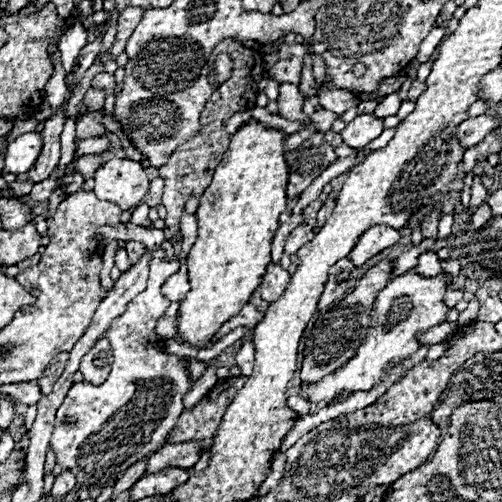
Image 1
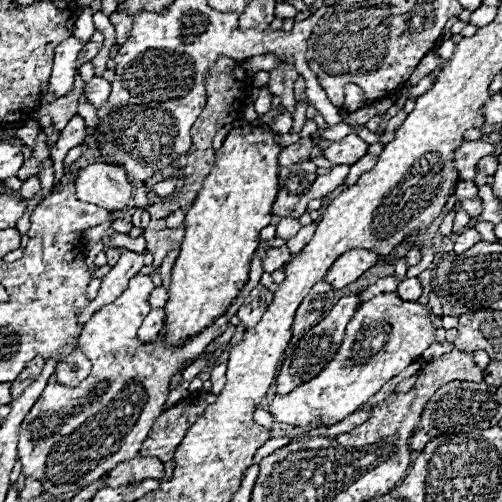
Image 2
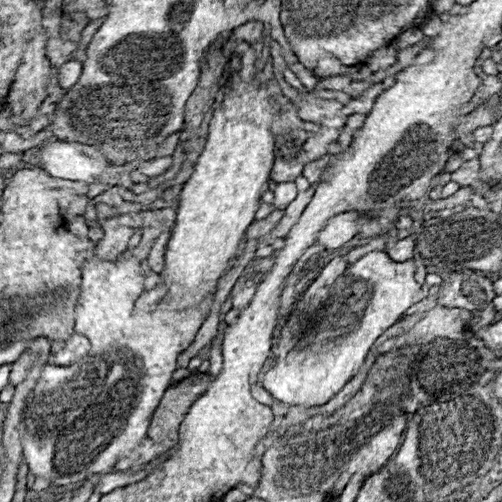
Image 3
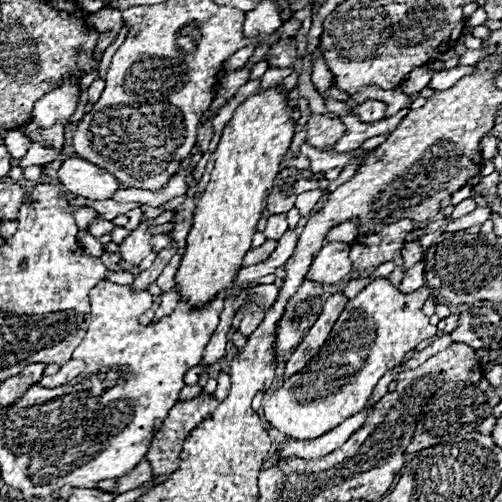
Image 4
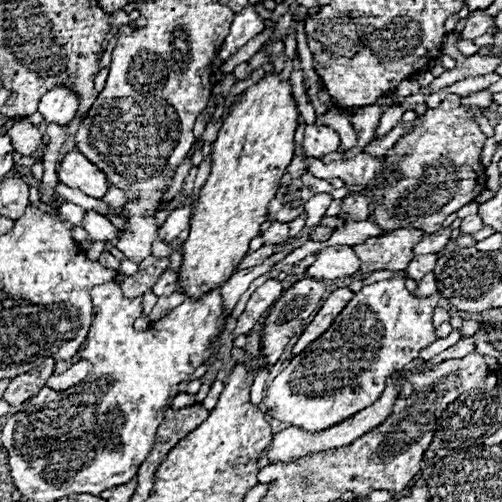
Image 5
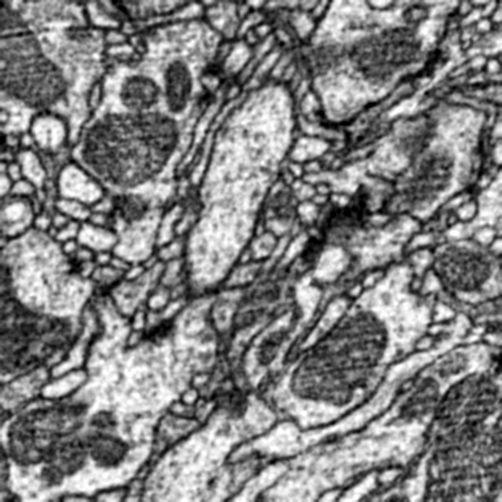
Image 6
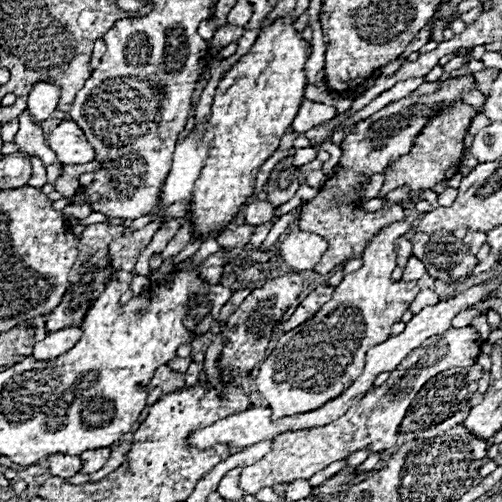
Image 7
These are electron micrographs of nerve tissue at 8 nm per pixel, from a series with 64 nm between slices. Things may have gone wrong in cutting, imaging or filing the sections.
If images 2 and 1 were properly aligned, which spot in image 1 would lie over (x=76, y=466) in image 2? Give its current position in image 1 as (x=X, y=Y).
(x=107, y=460)

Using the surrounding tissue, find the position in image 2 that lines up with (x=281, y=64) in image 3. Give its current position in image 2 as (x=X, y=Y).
(x=304, y=98)

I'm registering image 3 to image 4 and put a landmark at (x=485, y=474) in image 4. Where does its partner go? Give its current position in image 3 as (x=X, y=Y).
(x=484, y=428)

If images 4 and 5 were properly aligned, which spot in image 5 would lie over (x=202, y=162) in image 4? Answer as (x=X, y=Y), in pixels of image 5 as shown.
(x=195, y=171)

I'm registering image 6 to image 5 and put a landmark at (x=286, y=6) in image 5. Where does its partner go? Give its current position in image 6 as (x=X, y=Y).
(x=277, y=31)

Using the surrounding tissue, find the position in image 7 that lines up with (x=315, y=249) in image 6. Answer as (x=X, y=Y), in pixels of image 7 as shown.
(x=316, y=214)

